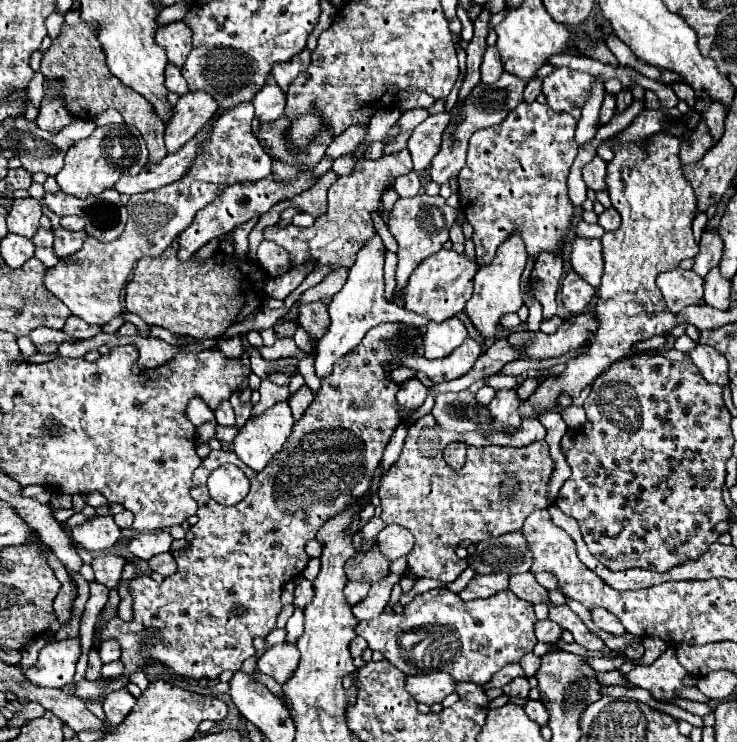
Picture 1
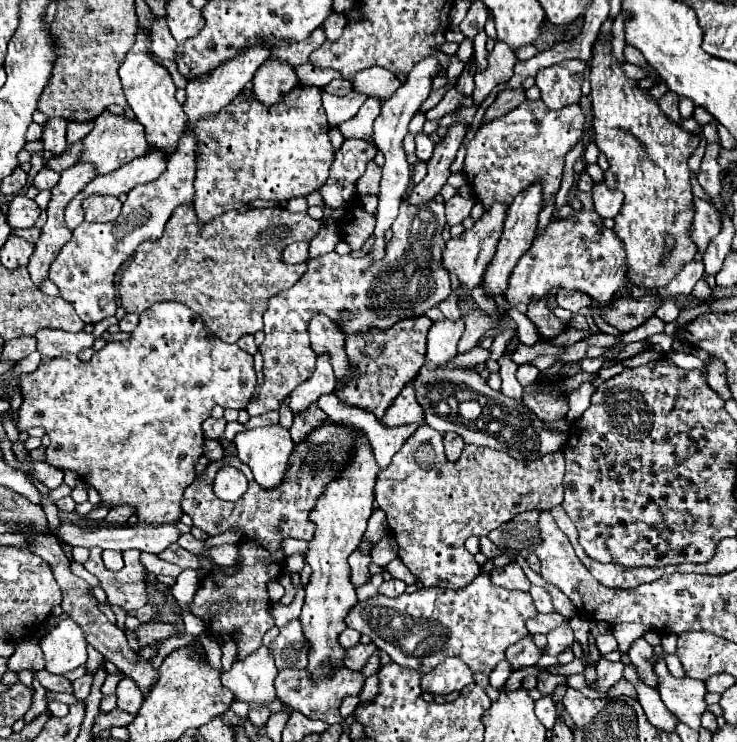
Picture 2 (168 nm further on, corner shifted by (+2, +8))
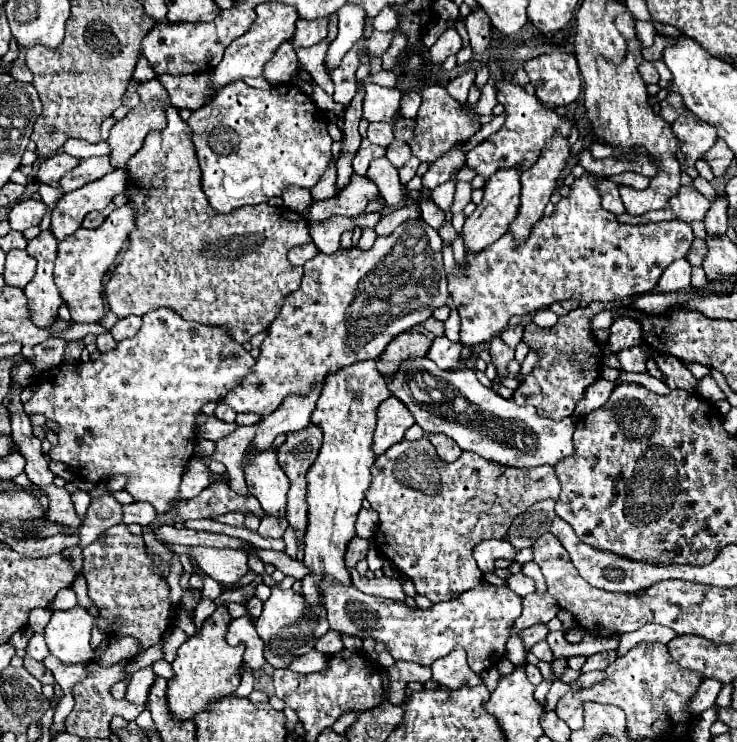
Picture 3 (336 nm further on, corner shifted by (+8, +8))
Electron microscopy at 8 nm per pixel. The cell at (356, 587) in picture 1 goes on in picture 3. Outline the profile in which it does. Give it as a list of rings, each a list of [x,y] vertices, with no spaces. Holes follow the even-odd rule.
[[[354,537],[354,539],[348,543],[348,551],[346,551],[346,567],[348,567],[348,569],[356,567],[356,563],[366,557],[368,545],[370,545],[370,541],[368,541],[368,539],[360,539],[360,537]]]

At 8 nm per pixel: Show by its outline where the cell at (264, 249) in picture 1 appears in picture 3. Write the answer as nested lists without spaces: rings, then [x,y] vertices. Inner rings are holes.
[[[308,243],[308,245],[300,245],[300,247],[294,247],[292,251],[288,251],[288,261],[296,267],[302,267],[308,259],[312,259],[314,255],[318,253],[316,245],[314,243]]]

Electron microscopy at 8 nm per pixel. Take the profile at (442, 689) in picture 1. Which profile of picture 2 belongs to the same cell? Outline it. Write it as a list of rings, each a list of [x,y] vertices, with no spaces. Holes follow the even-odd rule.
[[[456,657],[444,659],[436,669],[422,675],[422,689],[432,695],[448,695],[474,683],[474,673]]]

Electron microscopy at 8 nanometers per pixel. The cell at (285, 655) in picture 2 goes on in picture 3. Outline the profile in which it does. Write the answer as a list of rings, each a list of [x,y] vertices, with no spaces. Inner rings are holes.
[[[272,589],[272,595],[264,603],[262,615],[256,619],[256,631],[260,639],[264,641],[264,659],[274,667],[274,669],[286,669],[296,657],[310,653],[316,645],[316,641],[328,631],[328,621],[326,621],[326,611],[322,607],[306,607],[302,593],[296,591],[280,591]]]

